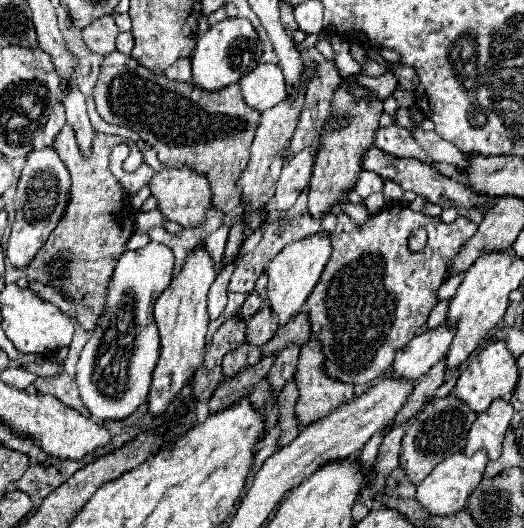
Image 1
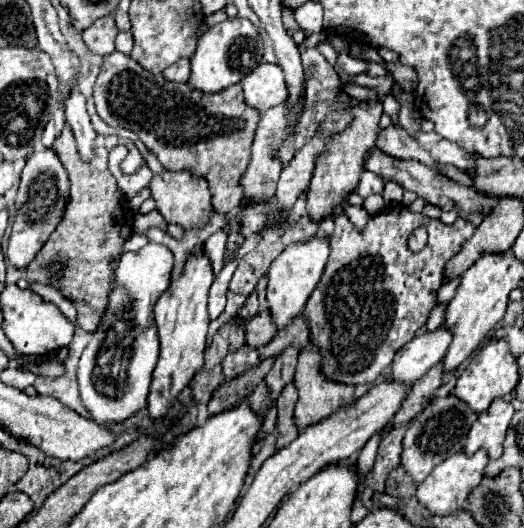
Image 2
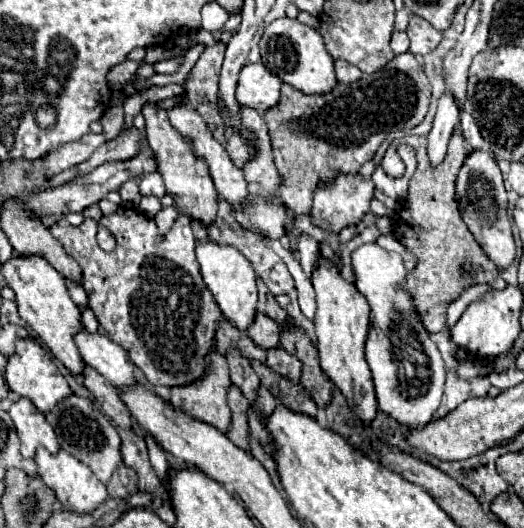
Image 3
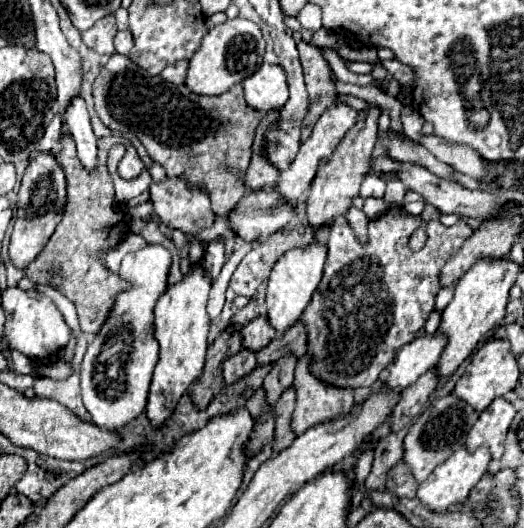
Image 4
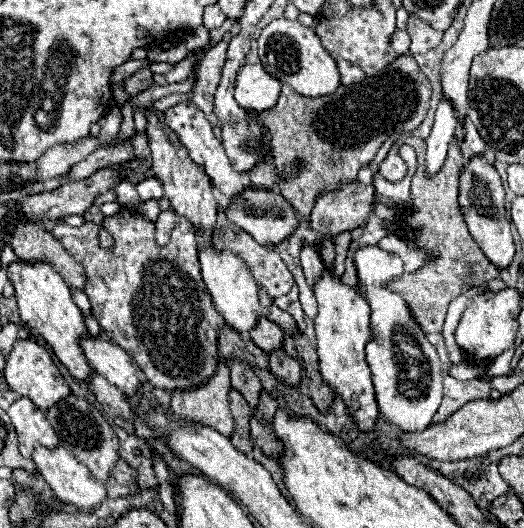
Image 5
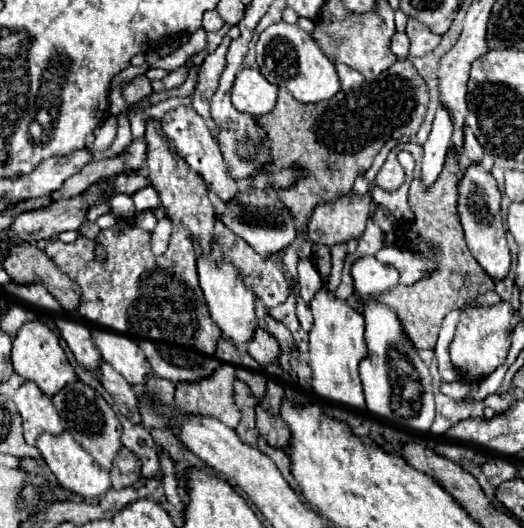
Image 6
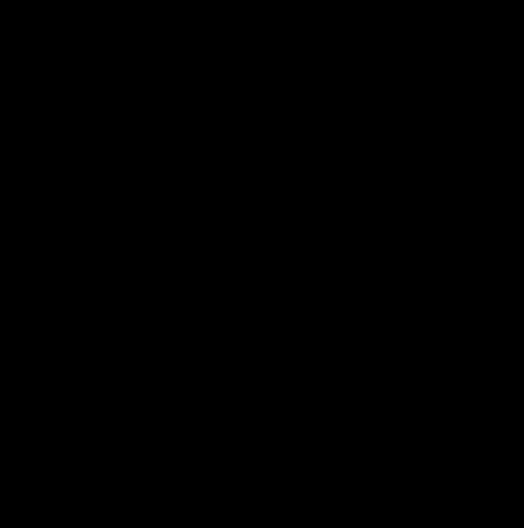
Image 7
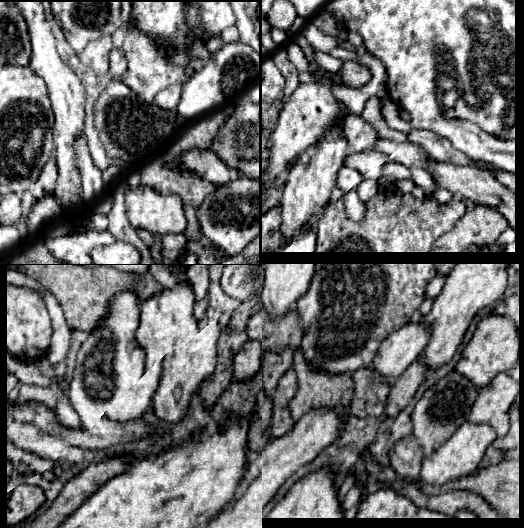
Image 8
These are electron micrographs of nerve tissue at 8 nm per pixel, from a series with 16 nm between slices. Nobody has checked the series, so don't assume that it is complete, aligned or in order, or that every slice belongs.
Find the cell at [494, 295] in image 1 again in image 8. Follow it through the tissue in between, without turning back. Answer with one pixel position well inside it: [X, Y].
[482, 278]

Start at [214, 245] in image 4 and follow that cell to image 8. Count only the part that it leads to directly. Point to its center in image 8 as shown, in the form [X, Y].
[197, 272]

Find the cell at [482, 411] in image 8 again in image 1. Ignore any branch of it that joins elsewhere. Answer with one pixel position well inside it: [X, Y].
[487, 434]

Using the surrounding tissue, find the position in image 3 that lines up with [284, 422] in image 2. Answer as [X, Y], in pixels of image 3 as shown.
[239, 422]

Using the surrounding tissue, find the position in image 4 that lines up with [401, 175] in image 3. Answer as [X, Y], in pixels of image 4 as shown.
[122, 175]

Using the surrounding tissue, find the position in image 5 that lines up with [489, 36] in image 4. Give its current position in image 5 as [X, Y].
[34, 36]

